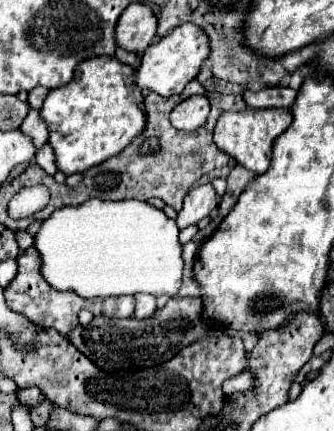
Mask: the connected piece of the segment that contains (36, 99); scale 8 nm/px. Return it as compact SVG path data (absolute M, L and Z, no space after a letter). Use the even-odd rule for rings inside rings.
M37 86L37 88L33 88L31 92L29 92L29 106L31 108L35 108L35 110L39 110L41 106L43 106L43 100L45 100L45 96L47 96L47 88L43 88L43 86Z

